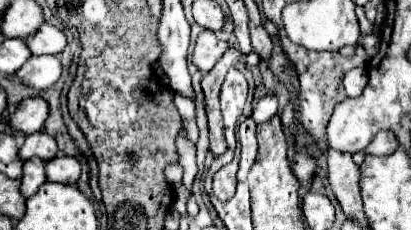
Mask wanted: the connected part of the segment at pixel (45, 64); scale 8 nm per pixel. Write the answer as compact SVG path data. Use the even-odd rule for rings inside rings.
M31 56L27 60L27 64L23 64L17 70L17 78L25 84L25 86L33 86L33 88L49 88L53 86L59 76L63 72L61 60L57 56Z

